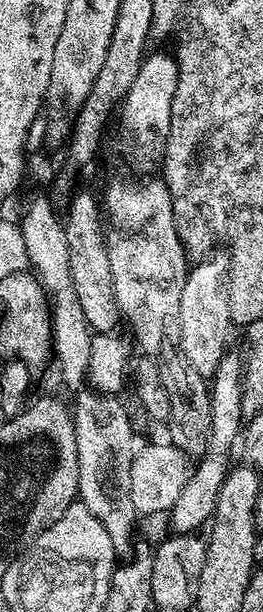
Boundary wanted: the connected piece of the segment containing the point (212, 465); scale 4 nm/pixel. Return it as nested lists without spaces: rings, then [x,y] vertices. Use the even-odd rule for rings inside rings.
[[[231,352],[224,353],[214,378],[210,379],[211,431],[207,450],[192,469],[191,478],[181,490],[181,496],[177,496],[177,504],[170,508],[169,519],[171,518],[172,526],[170,529],[174,533],[191,534],[200,529],[198,526],[206,527],[211,521],[217,504],[217,492],[221,492],[221,484],[227,478],[227,471],[233,462],[233,451],[241,433],[243,367],[244,359],[240,355],[238,358]]]

